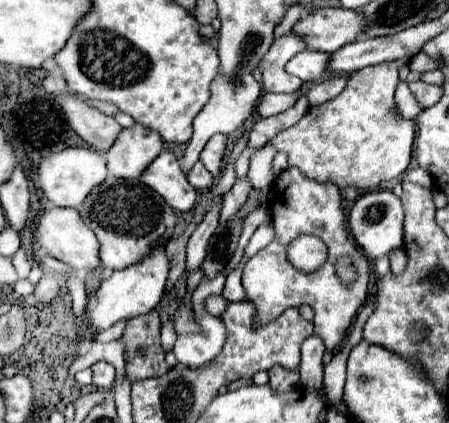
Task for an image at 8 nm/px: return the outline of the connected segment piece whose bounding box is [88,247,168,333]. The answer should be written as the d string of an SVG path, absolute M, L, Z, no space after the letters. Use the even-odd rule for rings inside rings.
M164 247L158 249L158 253L152 253L142 265L132 265L124 271L114 271L108 279L102 281L100 289L94 293L94 303L88 307L88 329L92 333L100 333L108 327L112 327L118 321L128 321L138 315L150 313L162 299L164 283L168 277L168 261Z

